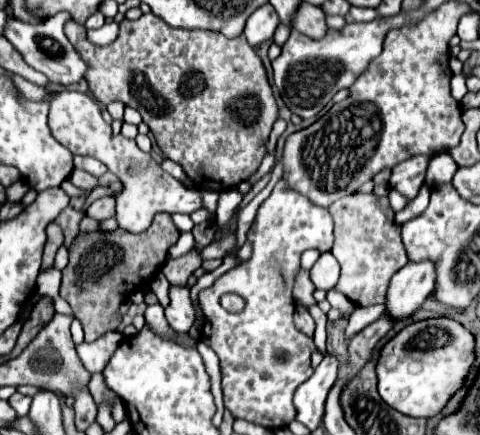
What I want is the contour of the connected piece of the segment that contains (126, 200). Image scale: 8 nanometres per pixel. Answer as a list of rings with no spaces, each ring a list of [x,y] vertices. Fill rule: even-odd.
[[[68,89],[60,91],[50,103],[48,125],[58,143],[62,143],[74,155],[100,159],[108,171],[112,171],[124,183],[124,191],[116,197],[116,221],[120,229],[140,233],[152,225],[154,215],[160,211],[192,213],[202,207],[202,199],[196,189],[186,189],[178,179],[168,175],[150,153],[138,149],[134,139],[112,133],[112,127],[102,119],[100,105],[94,97]]]

